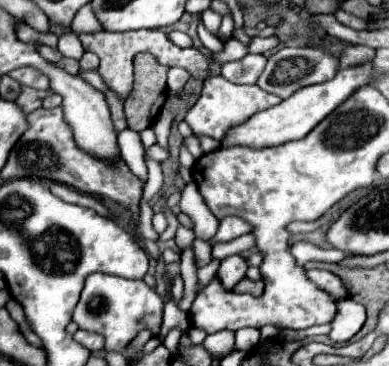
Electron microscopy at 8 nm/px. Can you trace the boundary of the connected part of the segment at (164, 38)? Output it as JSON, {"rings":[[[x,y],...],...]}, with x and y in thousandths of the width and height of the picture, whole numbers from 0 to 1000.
{"rings":[[[339,82],[339,87],[231,87],[231,93],[195,93],[216,126],[216,137],[231,137],[242,148],[252,148],[257,158],[257,208],[272,230],[278,246],[298,251],[298,262],[308,273],[324,273],[329,251],[334,251],[334,197],[339,197],[339,158],[355,142],[386,142],[406,158],[411,175],[442,186],[442,180],[468,180],[478,186],[499,213],[524,219],[530,213],[530,191],[540,180],[540,158],[519,153],[509,142],[509,164],[504,164],[504,131],[458,131],[422,82]]]}

